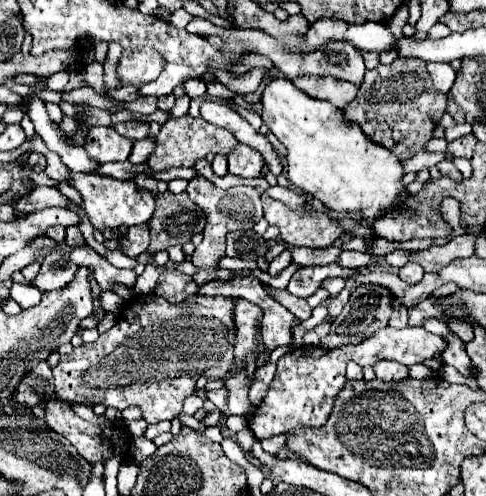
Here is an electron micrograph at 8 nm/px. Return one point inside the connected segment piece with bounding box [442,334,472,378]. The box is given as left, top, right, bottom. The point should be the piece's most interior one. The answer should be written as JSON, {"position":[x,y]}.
{"position":[455,355]}

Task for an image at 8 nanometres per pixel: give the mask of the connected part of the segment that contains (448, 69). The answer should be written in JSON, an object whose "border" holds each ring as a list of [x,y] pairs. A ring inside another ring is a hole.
{"border":[[[428,62],[428,72],[434,80],[434,86],[438,92],[448,92],[456,80],[456,70],[450,64],[440,64],[440,62]]]}

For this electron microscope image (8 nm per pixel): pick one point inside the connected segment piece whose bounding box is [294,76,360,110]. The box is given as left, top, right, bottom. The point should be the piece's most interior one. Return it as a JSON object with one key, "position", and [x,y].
{"position":[340,93]}

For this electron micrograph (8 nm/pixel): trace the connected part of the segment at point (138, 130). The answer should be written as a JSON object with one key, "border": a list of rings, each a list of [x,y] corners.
{"border":[[[120,122],[112,126],[118,134],[128,136],[130,140],[142,140],[148,136],[148,124],[140,124],[140,122]]]}

